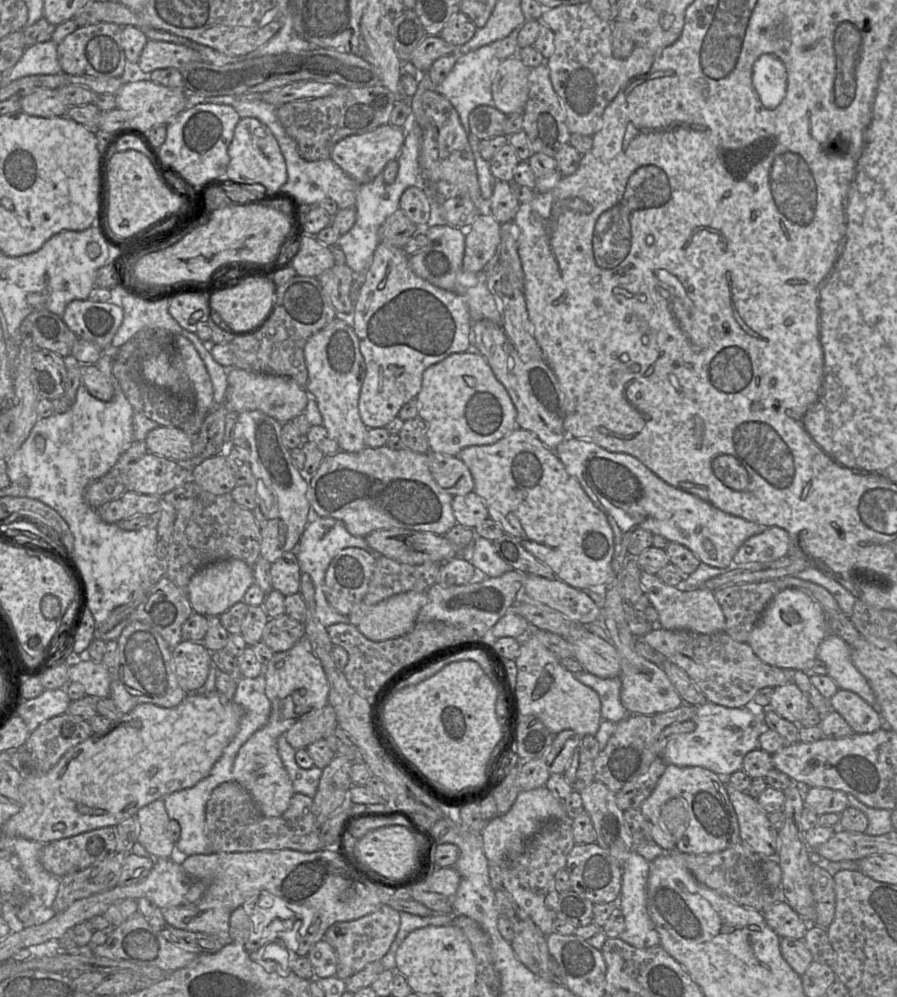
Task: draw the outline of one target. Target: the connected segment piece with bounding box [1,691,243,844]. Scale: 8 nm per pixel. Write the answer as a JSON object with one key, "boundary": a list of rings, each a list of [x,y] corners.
{"boundary":[[[217,691],[190,693],[179,705],[172,708],[164,708],[151,703],[139,704],[119,719],[110,720],[111,724],[105,731],[92,734],[88,739],[68,750],[59,762],[48,772],[36,773],[27,767],[23,767],[22,782],[19,786],[19,804],[21,810],[3,825],[1,831],[10,837],[22,837],[41,844],[48,844],[53,841],[77,836],[81,833],[89,832],[98,828],[115,827],[123,820],[134,817],[138,810],[144,806],[147,806],[156,800],[163,799],[174,792],[192,788],[202,779],[207,777],[215,763],[221,757],[224,749],[237,734],[242,715],[243,710],[240,706],[236,705],[232,700],[225,699]]]}

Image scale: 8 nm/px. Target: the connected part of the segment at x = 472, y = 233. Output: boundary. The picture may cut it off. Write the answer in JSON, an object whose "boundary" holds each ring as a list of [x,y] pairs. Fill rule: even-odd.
{"boundary":[[[480,215],[466,230],[464,271],[482,271],[496,257],[500,245],[500,226],[492,215]]]}

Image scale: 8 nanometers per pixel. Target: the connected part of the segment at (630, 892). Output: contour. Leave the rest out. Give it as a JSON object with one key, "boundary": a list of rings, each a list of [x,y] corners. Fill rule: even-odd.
{"boundary":[[[654,841],[645,846],[635,845],[622,865],[622,885],[617,904],[624,916],[624,930],[618,938],[636,948],[649,948],[660,944],[660,937],[647,910],[646,884],[650,862],[663,853],[665,851]]]}

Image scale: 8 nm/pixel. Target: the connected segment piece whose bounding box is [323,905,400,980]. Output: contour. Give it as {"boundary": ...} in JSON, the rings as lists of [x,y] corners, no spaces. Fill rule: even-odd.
{"boundary":[[[383,905],[374,912],[359,919],[337,922],[331,925],[324,934],[323,940],[332,946],[337,956],[336,975],[347,980],[368,964],[378,962],[388,952],[400,927],[400,912]]]}

